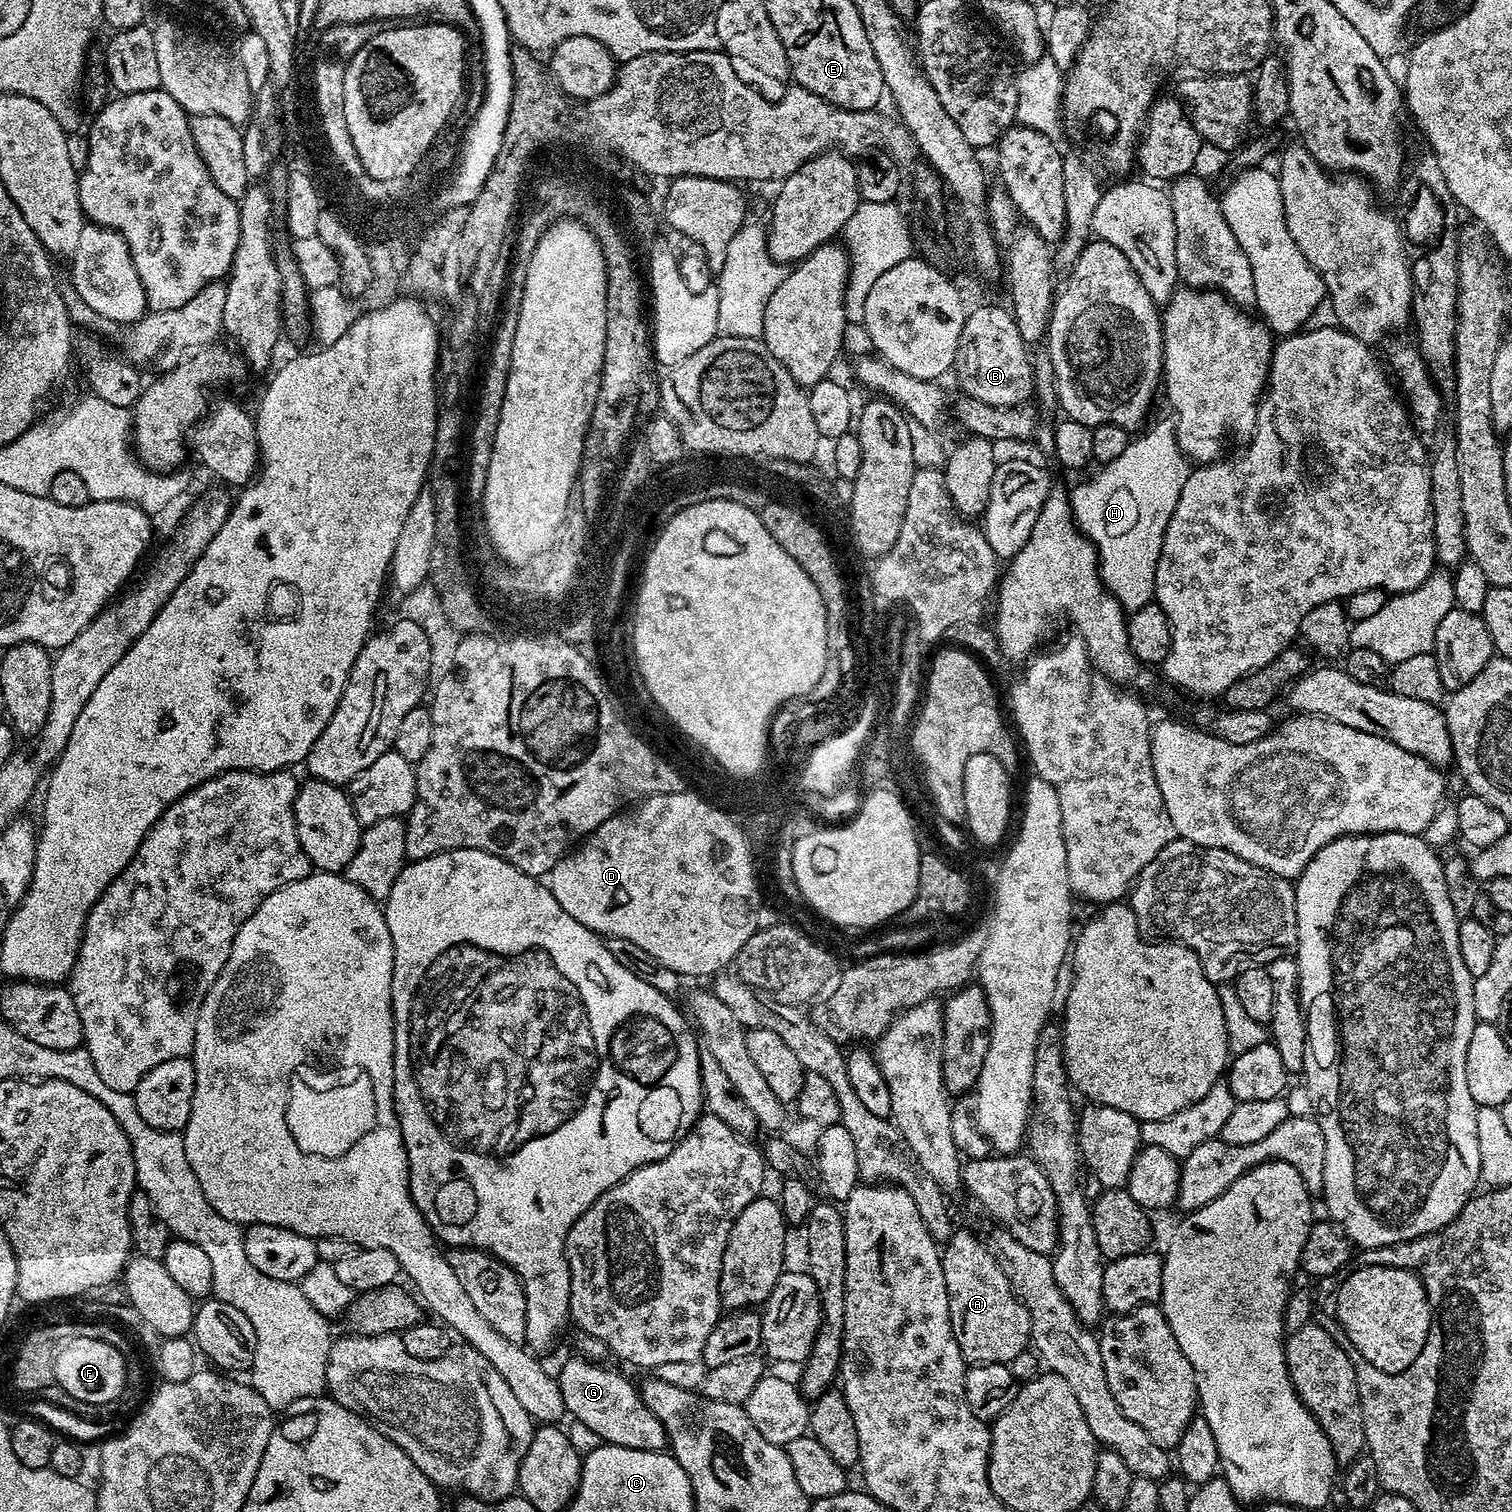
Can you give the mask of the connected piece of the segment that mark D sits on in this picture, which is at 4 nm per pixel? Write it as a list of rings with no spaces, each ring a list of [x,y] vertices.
[[[685,790],[678,793],[670,793],[665,796],[649,796],[637,803],[631,810],[621,810],[615,816],[611,816],[602,826],[595,828],[590,835],[585,836],[575,848],[569,851],[567,856],[559,860],[552,867],[552,871],[546,877],[548,889],[554,894],[558,906],[574,918],[574,922],[582,922],[601,938],[613,936],[614,938],[626,938],[634,942],[634,946],[642,946],[650,958],[662,962],[670,970],[674,970],[681,978],[688,976],[709,976],[715,977],[723,973],[724,968],[735,961],[736,956],[746,946],[748,939],[758,930],[756,924],[756,912],[762,905],[760,899],[760,884],[756,881],[756,864],[744,848],[743,840],[739,836],[730,837],[724,823],[717,821],[714,814],[710,814],[706,802],[695,791]]]

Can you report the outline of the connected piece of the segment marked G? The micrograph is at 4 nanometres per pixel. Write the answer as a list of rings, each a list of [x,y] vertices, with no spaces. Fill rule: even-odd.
[[[575,1354],[558,1371],[564,1411],[573,1416],[584,1428],[589,1428],[605,1444],[626,1446],[630,1450],[646,1450],[662,1452],[668,1448],[668,1435],[654,1418],[654,1414],[644,1405],[640,1397],[640,1389],[631,1384],[624,1376],[619,1376],[612,1368],[603,1368],[600,1362],[584,1359],[583,1355]]]

